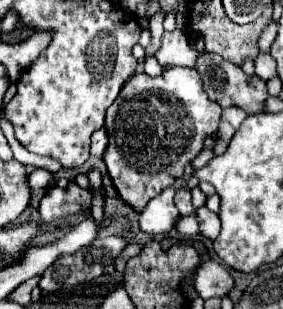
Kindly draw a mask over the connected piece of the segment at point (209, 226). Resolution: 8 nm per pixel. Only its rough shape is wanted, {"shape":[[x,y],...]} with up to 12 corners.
{"shape":[[199,207],[199,233],[215,241],[221,227],[217,213]]}

